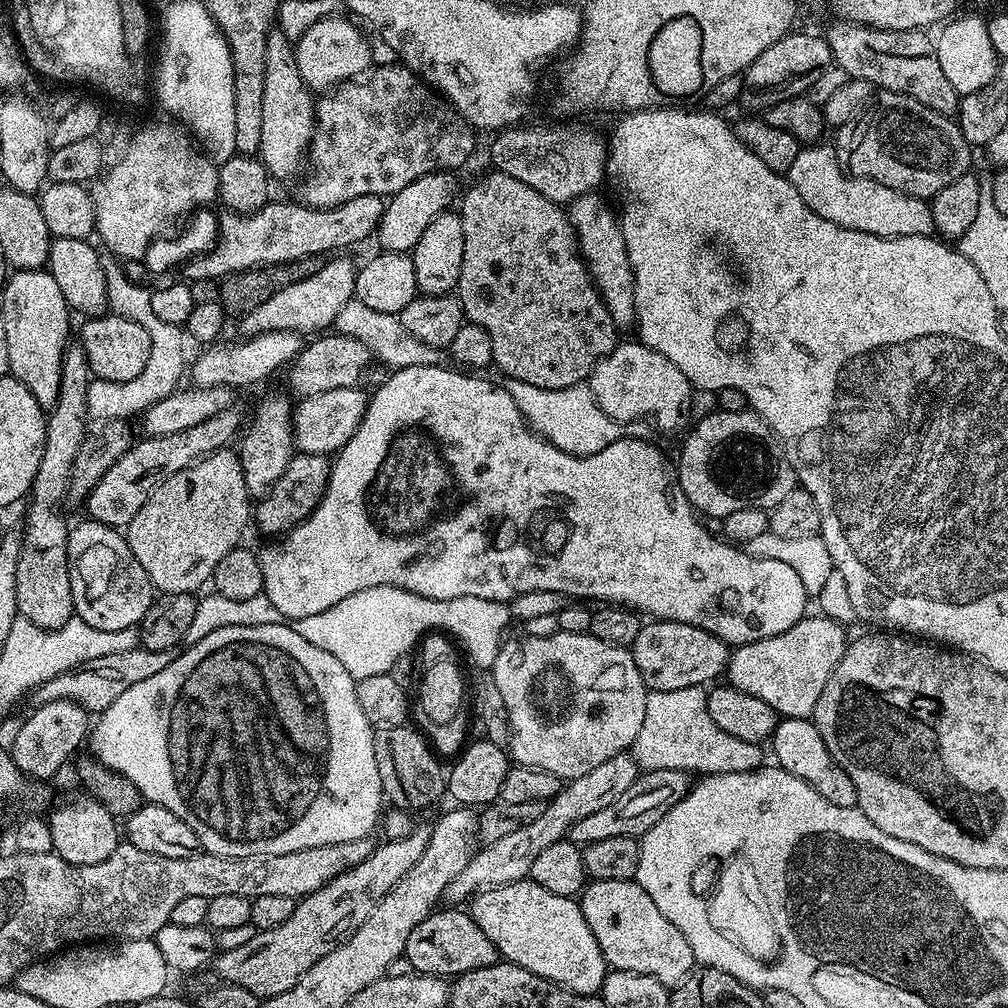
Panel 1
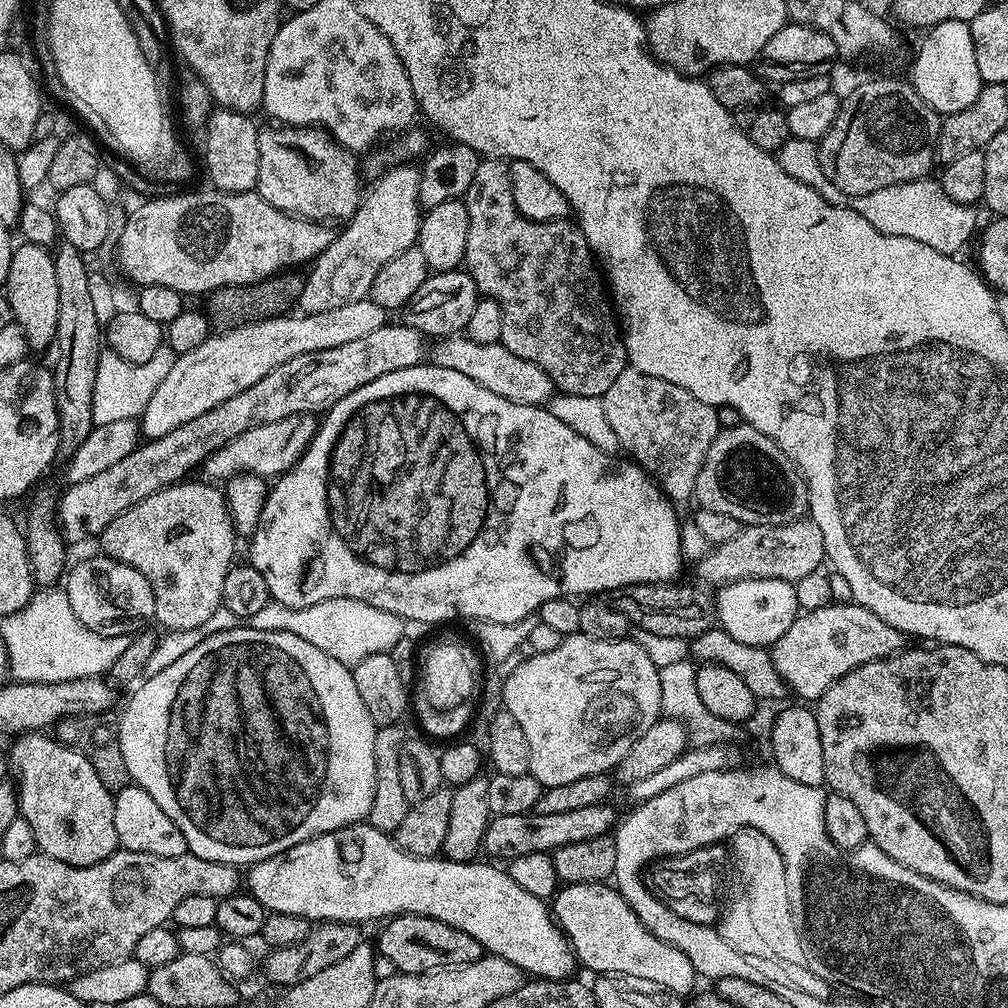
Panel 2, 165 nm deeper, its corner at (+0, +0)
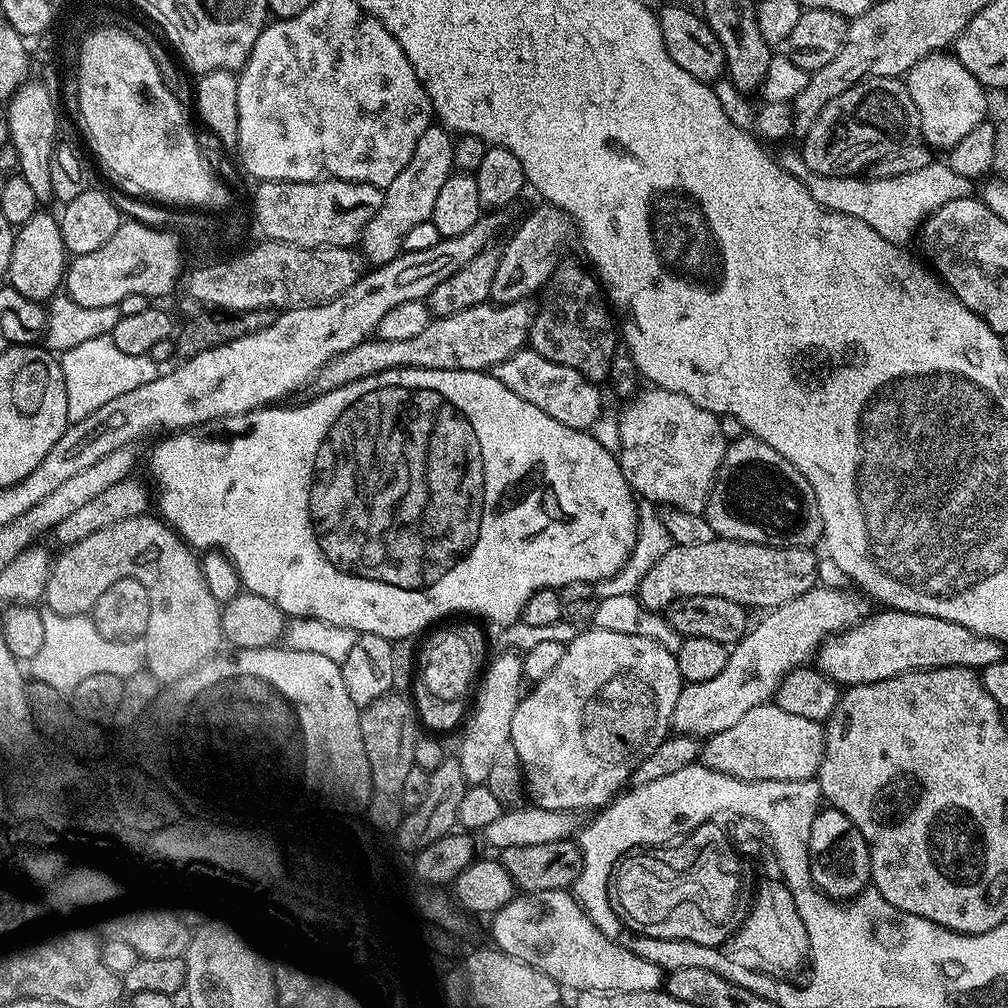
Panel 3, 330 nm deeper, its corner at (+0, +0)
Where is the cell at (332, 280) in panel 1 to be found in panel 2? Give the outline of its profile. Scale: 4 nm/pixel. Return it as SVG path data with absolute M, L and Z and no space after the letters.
M400 162L369 192L367 189L356 213L341 227L344 229L336 232L334 242L330 242L330 246L326 246L322 255L316 257L307 269L298 305L301 313L325 312L337 306L346 306L346 302L365 299L379 270L417 243L422 215L419 185L420 168Z

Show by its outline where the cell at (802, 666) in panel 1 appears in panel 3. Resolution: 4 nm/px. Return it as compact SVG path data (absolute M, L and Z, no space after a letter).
M880 610L873 616L857 619L851 626L829 635L819 645L815 653L819 671L829 680L840 686L869 684L886 678L894 678L903 672L918 672L930 668L970 668L983 670L986 666L997 664L1005 659L1005 649L996 640L974 634L966 630L966 626L958 626L958 622L946 622L946 618L938 618L930 614L914 614L913 612L897 612Z

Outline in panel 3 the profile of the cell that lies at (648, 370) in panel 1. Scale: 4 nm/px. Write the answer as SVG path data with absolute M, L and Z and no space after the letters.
M655 386L637 391L627 401L624 413L619 413L620 447L618 459L628 485L645 501L657 506L668 504L669 509L703 513L708 504L708 495L712 493L712 483L716 480L716 471L724 457L726 439L719 426L719 416L710 410L702 410L688 396L671 392Z

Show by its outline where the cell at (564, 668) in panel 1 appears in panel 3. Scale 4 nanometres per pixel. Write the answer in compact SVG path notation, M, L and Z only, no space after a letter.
M595 626L589 627L587 630L577 631L564 649L562 662L558 662L558 666L554 666L554 670L550 670L550 674L546 674L546 678L537 680L531 685L532 693L529 696L527 693L521 699L520 705L514 710L514 722L510 722L510 734L512 735L510 746L520 759L520 767L524 769L524 778L531 795L532 792L536 795L535 807L571 811L592 807L598 810L607 805L629 783L633 770L643 760L650 758L650 754L656 752L656 748L662 741L669 738L672 715L676 709L681 687L680 667L674 653L658 646L658 642L650 642L650 638L642 638L641 636L614 634L614 630Z

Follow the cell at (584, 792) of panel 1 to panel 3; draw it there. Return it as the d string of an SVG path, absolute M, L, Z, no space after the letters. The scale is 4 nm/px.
M817 586L811 588L806 594L781 604L779 608L771 609L765 615L768 617L757 628L755 625L751 630L745 632L744 639L729 651L726 666L722 670L722 674L718 674L718 678L710 678L706 682L697 684L685 683L681 687L676 709L672 715L671 727L681 736L707 738L734 726L734 722L738 722L745 716L746 710L754 710L754 706L769 703L784 676L807 661L804 659L807 658L808 651L810 651L810 656L810 653L819 647L825 637L846 628L857 619L856 604L852 600L847 600L848 598L843 592Z

